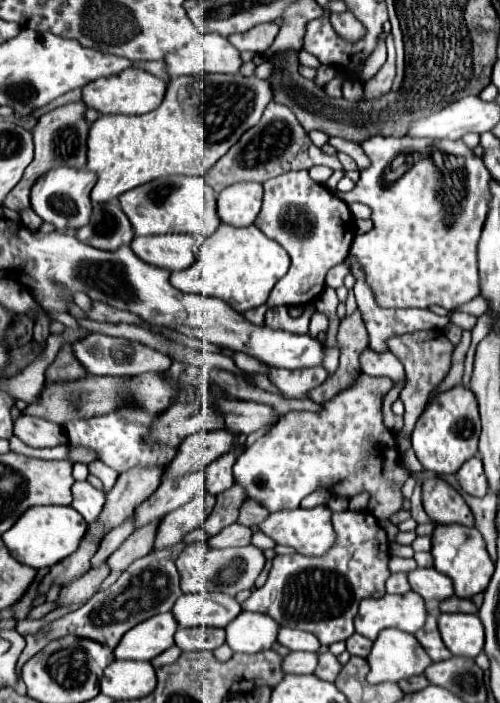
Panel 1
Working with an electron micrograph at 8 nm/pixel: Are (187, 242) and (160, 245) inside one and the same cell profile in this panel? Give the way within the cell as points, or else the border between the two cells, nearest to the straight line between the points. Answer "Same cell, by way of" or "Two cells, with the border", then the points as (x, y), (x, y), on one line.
Same cell, by way of (174, 244)

